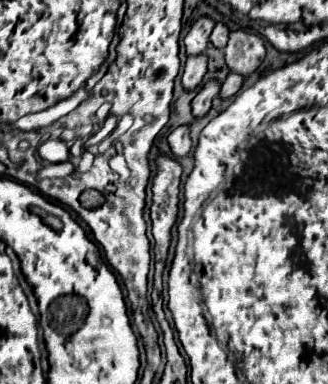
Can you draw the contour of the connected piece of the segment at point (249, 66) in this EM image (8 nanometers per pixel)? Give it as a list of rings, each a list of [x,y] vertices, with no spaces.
[[[243,29],[229,33],[229,43],[225,47],[225,61],[231,71],[249,75],[253,73],[265,57],[265,45],[263,39],[247,33]]]

